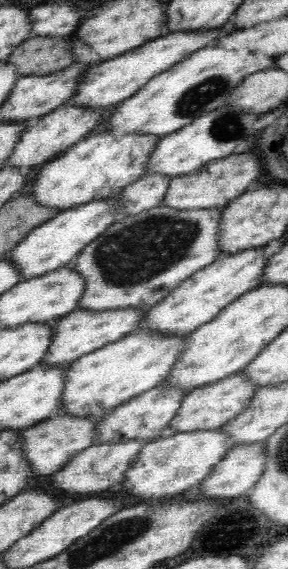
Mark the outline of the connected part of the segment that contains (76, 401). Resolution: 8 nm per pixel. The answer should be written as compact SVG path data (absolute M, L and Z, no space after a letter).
M135 330L99 350L80 356L63 372L57 414L97 420L105 417L113 409L161 383L175 362L175 356L181 352L183 342L184 338L161 337Z

